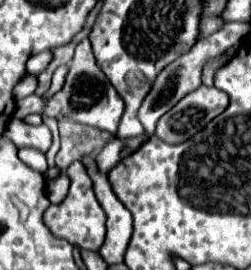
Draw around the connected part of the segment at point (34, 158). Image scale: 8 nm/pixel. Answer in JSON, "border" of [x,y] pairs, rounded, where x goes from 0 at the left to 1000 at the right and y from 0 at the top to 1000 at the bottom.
{"border":[[[120,544],[76,548],[72,581],[120,622],[175,644],[191,619],[179,570]]]}

